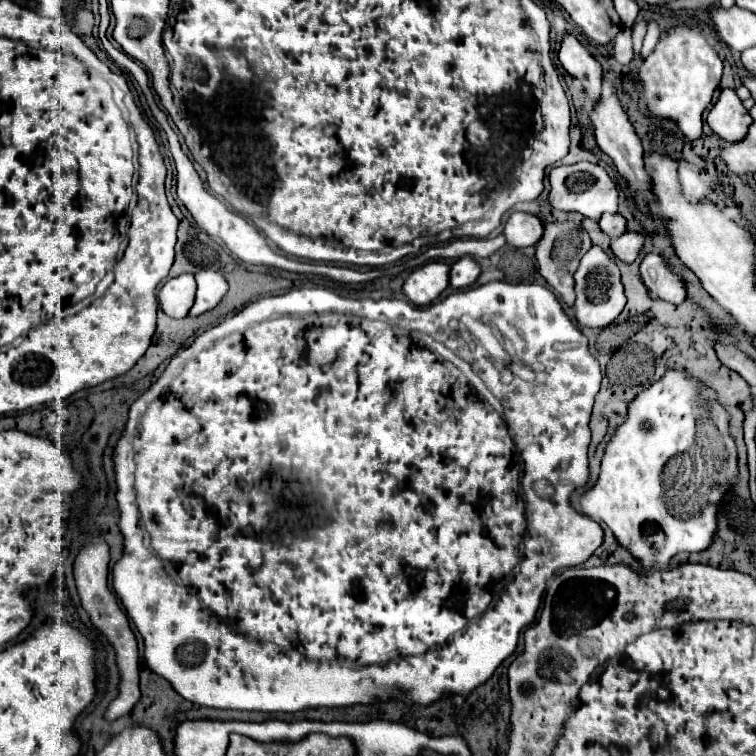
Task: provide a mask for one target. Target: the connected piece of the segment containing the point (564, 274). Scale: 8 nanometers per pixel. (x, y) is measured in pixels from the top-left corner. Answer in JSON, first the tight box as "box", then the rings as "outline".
{"box":[536,222,592,306],"outline":[[[570,222],[546,224],[542,238],[536,242],[536,262],[540,268],[540,276],[548,282],[548,286],[566,306],[574,304],[574,272],[578,268],[580,258],[590,250],[590,246],[592,244],[590,244],[588,232],[576,228]]]}

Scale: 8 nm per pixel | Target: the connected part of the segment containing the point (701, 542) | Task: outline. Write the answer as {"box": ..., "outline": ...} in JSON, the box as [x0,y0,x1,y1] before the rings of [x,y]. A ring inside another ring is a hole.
{"box":[580,370,738,568],"outline":[[[668,370],[664,380],[640,392],[630,404],[626,422],[608,442],[598,484],[580,498],[582,514],[608,524],[618,542],[640,558],[644,568],[652,564],[666,566],[678,552],[706,550],[716,532],[718,504],[730,492],[738,472],[728,454],[734,458],[736,448],[728,436],[726,412],[716,402],[714,390],[686,378],[680,370]],[[710,400],[714,412],[710,410]],[[698,414],[708,420],[712,416],[710,426],[700,426],[698,430]],[[712,422],[722,428],[722,436]]]}

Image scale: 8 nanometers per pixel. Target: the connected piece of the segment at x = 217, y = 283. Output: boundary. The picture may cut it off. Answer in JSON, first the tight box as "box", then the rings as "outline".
{"box":[188,268,228,316],"outline":[[[204,268],[194,278],[198,284],[198,290],[196,290],[196,302],[190,308],[188,316],[200,316],[200,314],[212,310],[222,300],[222,296],[228,292],[228,284],[226,284],[224,276],[216,270]]]}

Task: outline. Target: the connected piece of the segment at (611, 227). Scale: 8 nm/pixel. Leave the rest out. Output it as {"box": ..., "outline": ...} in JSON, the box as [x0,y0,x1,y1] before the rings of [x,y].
{"box":[598,214,626,238],"outline":[[[604,214],[600,220],[598,220],[598,226],[604,234],[608,234],[610,238],[616,238],[620,234],[626,232],[626,220],[620,216],[620,214]]]}

